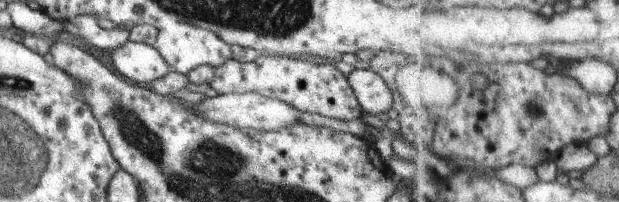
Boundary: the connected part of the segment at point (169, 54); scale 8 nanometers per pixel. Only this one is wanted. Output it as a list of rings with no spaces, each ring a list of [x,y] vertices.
[[[179,22],[168,24],[161,29],[156,35],[153,47],[163,58],[169,70],[186,76],[193,68],[199,68],[205,64],[211,68],[217,68],[223,62],[229,62],[232,59],[230,47],[221,42],[215,34],[207,32],[205,28],[197,28],[197,26]]]

